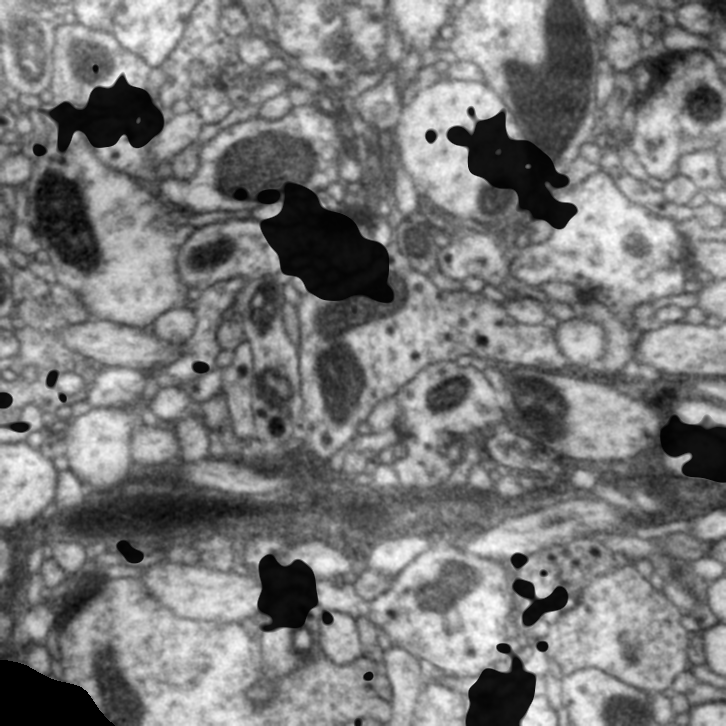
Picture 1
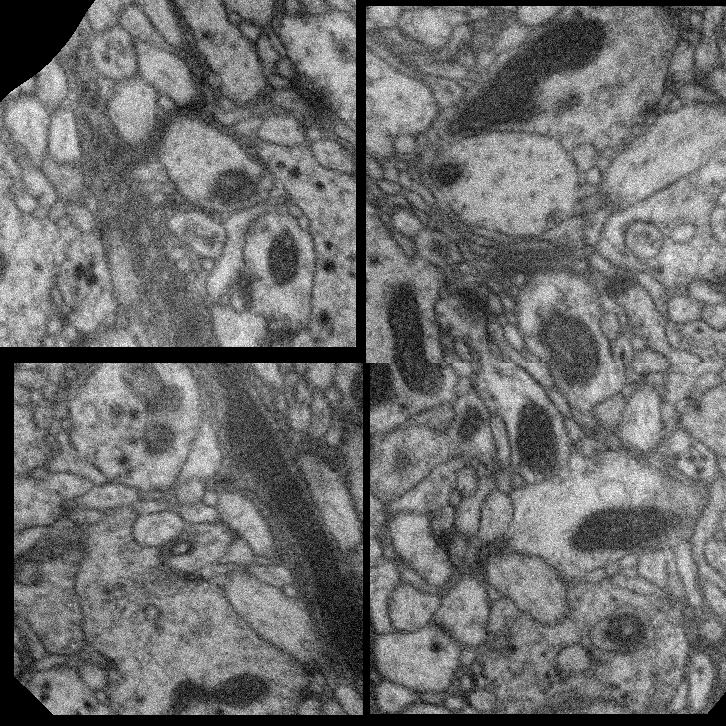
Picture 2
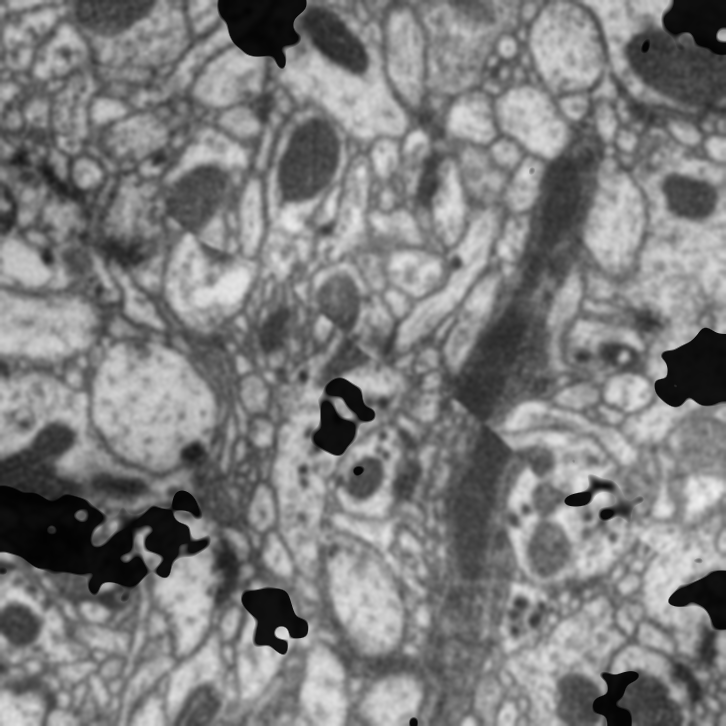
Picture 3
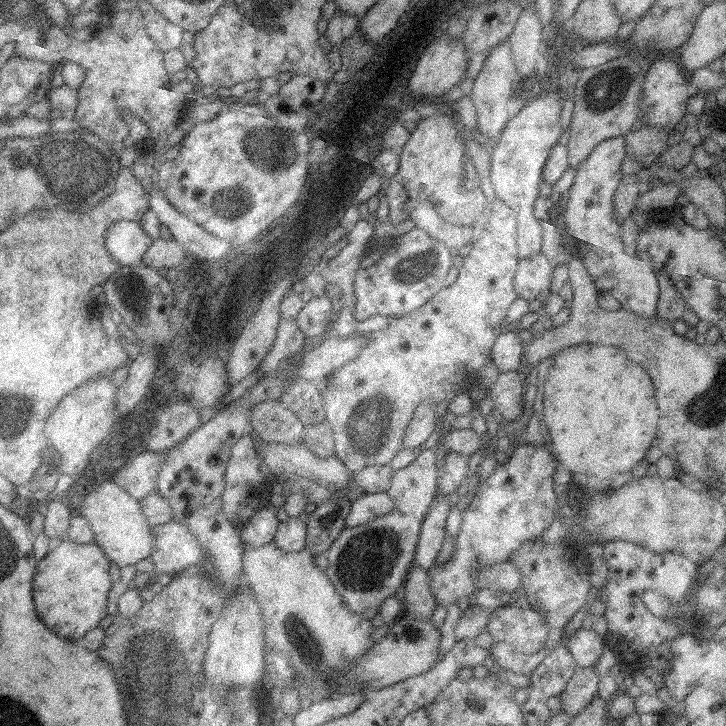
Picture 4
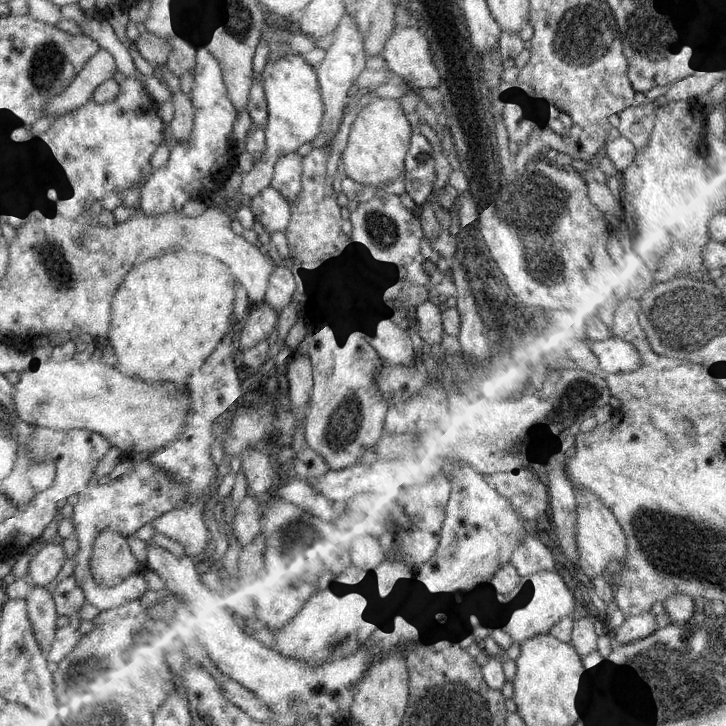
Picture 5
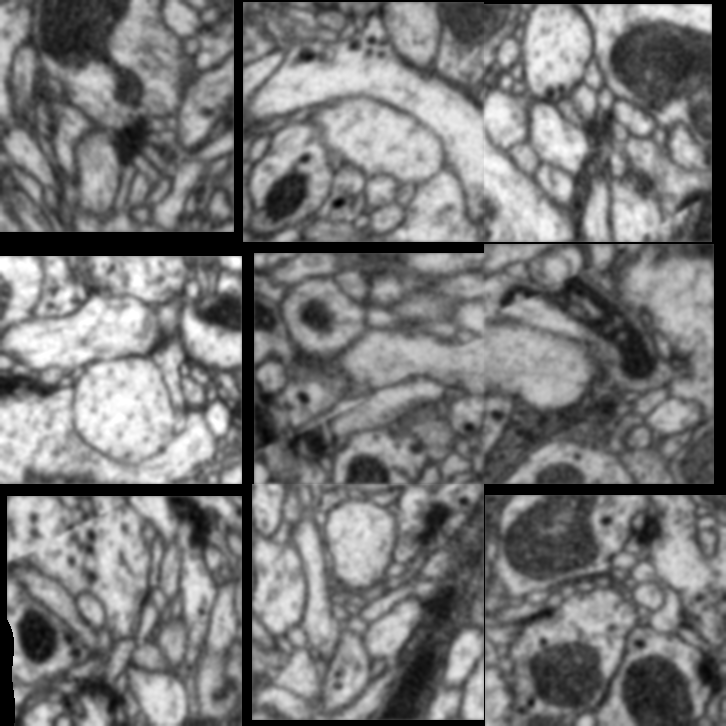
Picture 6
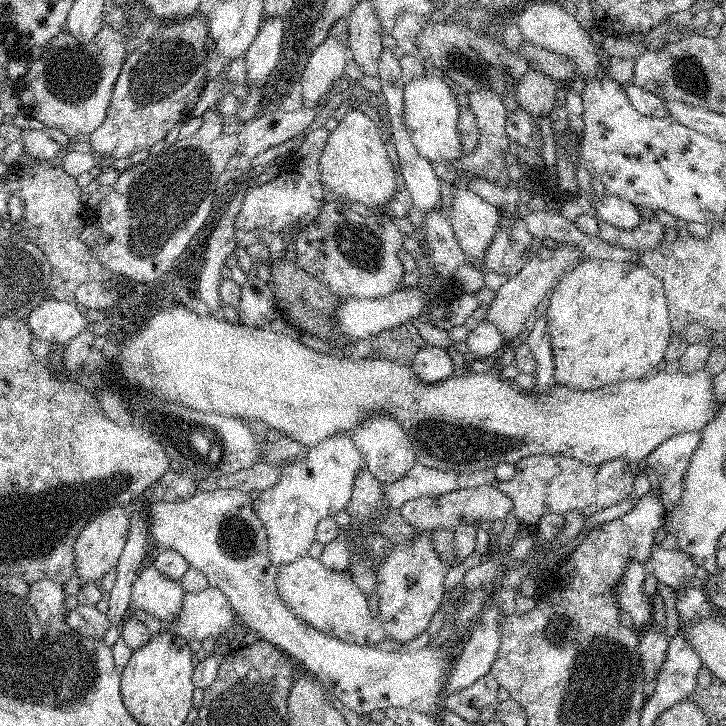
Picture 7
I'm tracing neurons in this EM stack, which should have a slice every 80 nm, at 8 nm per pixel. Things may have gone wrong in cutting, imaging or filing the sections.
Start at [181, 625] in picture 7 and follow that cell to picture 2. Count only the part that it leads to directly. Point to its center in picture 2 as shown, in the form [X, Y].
[464, 612]

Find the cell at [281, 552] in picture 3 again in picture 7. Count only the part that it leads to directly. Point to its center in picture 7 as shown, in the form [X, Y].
[474, 219]

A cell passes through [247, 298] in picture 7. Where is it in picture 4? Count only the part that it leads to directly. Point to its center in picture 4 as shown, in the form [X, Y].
[312, 319]

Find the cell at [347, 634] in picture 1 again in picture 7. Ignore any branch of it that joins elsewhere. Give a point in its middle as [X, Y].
[55, 320]

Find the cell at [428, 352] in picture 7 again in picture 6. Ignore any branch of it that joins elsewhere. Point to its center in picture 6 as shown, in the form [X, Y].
[270, 376]

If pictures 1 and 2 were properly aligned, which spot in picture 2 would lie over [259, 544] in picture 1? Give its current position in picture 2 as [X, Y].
[278, 544]

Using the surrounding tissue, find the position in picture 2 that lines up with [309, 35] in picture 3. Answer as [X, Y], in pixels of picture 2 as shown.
[619, 512]

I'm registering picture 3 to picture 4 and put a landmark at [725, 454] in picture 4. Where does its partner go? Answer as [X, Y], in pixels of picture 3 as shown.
[22, 407]

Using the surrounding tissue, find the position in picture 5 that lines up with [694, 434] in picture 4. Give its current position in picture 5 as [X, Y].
[67, 311]

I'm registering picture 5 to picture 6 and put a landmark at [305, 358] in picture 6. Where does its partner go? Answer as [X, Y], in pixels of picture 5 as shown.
[330, 381]

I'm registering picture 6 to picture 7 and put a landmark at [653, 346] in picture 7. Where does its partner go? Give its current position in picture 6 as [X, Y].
[88, 386]

